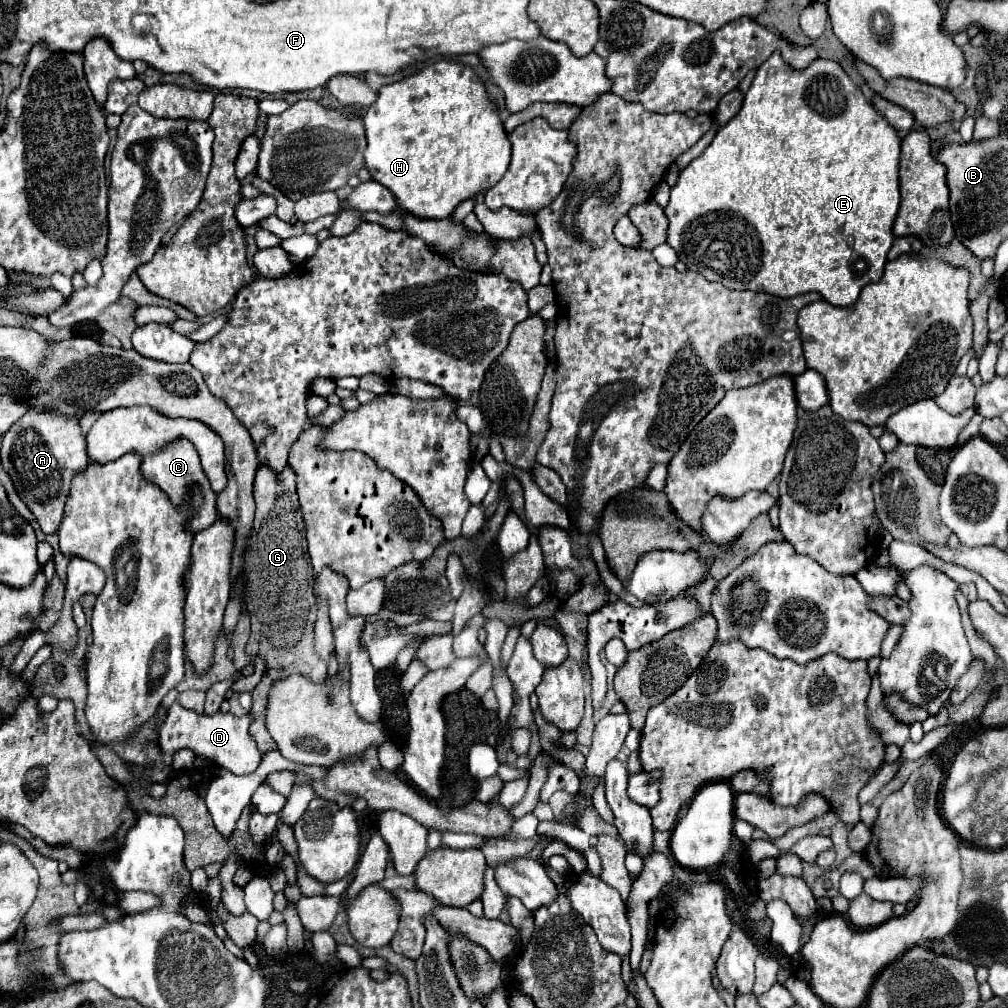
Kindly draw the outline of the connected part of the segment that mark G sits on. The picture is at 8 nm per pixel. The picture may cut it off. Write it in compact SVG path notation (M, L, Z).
M259 467L253 483L253 499L257 505L255 525L253 535L247 543L243 567L245 603L251 619L251 637L247 643L247 651L253 657L263 655L269 665L269 671L253 689L253 705L249 713L251 735L257 741L257 747L261 747L261 751L267 753L269 749L277 747L265 727L265 693L269 691L271 683L277 679L285 679L289 675L305 675L319 683L327 679L327 665L315 651L315 573L307 553L293 469L287 467L281 479L273 479L271 471Z

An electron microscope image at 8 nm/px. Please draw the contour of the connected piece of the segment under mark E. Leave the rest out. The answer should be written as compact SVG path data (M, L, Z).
M773 53L767 63L759 67L745 95L741 111L717 131L709 147L679 173L675 187L671 187L671 199L665 207L665 215L669 219L667 243L677 251L679 261L683 261L691 271L697 271L711 281L721 281L729 289L765 291L777 297L795 297L801 293L817 291L827 303L835 307L853 305L861 289L881 277L883 265L887 261L887 251L893 243L891 225L899 209L899 155L901 139L897 131L873 109L873 105L865 99L861 89L857 89L857 85L849 79L839 63L817 59L805 71L797 71L789 67L779 53Z

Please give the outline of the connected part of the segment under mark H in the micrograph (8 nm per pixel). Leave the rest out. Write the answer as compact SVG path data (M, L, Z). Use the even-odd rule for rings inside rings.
M456 60L434 62L399 83L383 85L377 101L365 109L363 123L367 133L367 149L363 159L369 175L395 195L403 213L417 219L449 217L461 201L493 187L509 167L511 143L497 109L487 99L487 91L473 69Z

